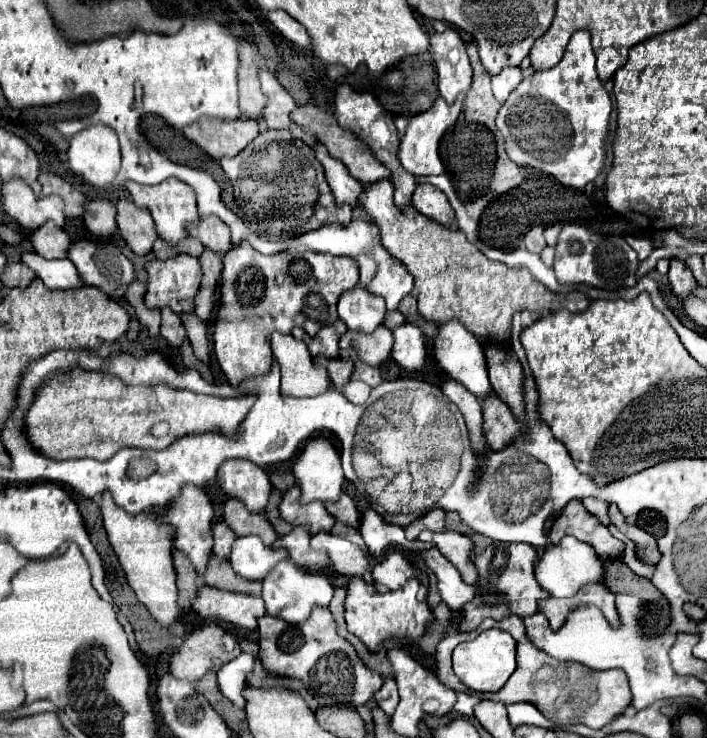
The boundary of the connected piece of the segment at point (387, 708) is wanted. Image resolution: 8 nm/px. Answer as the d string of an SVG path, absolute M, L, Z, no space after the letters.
M384 680L384 686L376 692L374 700L378 702L378 706L386 712L386 716L392 716L392 712L396 710L398 704L398 690L396 690L396 682L394 680Z

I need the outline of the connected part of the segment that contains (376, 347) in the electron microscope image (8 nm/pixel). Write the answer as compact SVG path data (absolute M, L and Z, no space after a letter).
M384 326L376 328L372 334L362 336L358 332L346 332L340 338L340 358L352 362L366 362L378 368L388 360L392 352L392 332Z

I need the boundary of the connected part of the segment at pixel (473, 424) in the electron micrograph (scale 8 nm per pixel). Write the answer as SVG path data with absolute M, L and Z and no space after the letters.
M446 380L442 384L442 392L460 408L466 426L468 426L468 434L472 440L472 448L476 448L476 452L480 452L480 458L484 460L484 448L488 448L486 440L484 440L484 432L480 428L482 424L482 408L476 396L472 396L462 384L454 382L454 380Z

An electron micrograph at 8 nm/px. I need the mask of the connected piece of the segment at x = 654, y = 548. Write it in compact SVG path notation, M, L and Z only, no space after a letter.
M618 524L618 528L636 544L636 552L646 560L646 562L652 562L656 564L660 560L660 552L658 552L658 544L656 544L656 538L652 534L648 534L646 530L634 526L634 524Z

